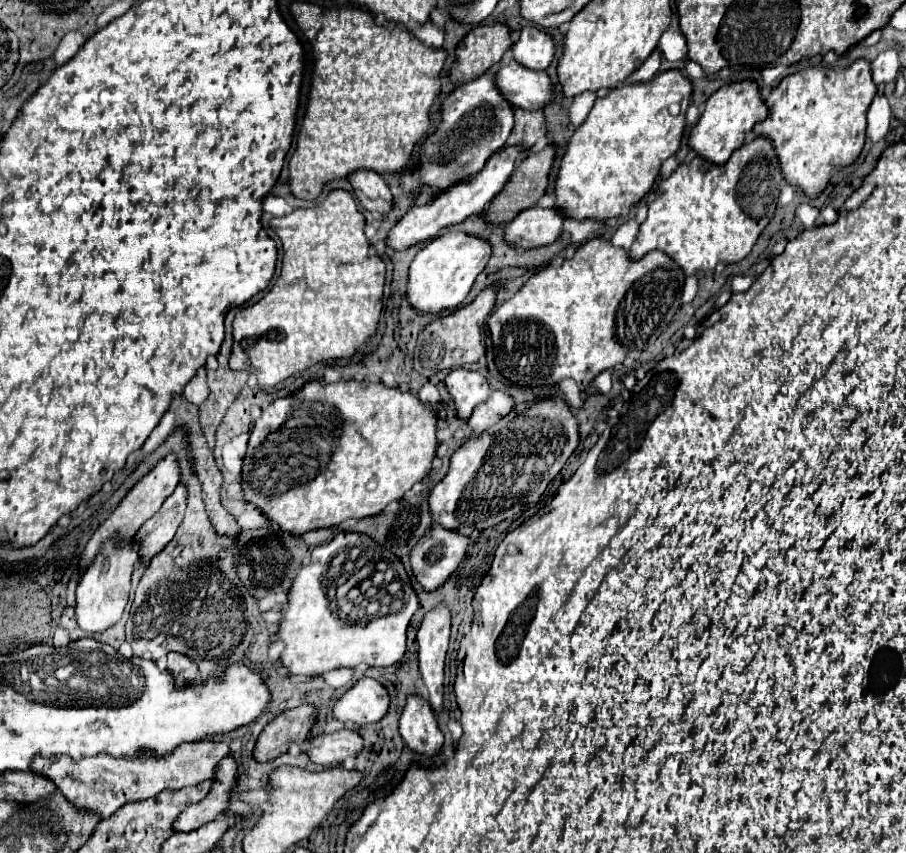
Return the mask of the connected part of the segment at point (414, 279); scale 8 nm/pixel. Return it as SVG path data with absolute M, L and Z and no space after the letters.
M447 232L431 240L425 248L419 250L415 260L411 262L405 290L407 302L419 314L437 314L443 310L459 308L469 294L475 278L483 272L489 256L489 242L463 232Z

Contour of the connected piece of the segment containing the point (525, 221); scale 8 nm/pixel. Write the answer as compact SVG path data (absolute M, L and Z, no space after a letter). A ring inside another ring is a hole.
M527 208L515 216L515 220L505 224L505 242L521 250L547 246L557 240L563 220L565 218L561 218L553 208Z

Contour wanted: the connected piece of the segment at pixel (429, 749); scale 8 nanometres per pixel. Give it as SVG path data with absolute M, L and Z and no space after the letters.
M417 694L407 696L407 704L403 706L399 720L399 732L411 750L427 756L439 754L443 734L437 728L437 718L425 698Z

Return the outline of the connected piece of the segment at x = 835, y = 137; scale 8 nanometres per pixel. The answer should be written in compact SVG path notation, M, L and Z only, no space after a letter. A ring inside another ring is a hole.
M857 60L849 68L805 68L789 74L765 100L769 114L755 126L753 136L769 138L783 178L807 198L817 198L831 180L833 168L851 166L865 144L867 108L877 94L869 62Z

